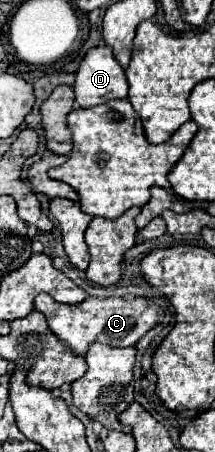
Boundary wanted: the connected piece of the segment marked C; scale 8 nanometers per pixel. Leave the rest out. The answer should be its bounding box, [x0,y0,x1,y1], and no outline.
[35,295,165,355]

